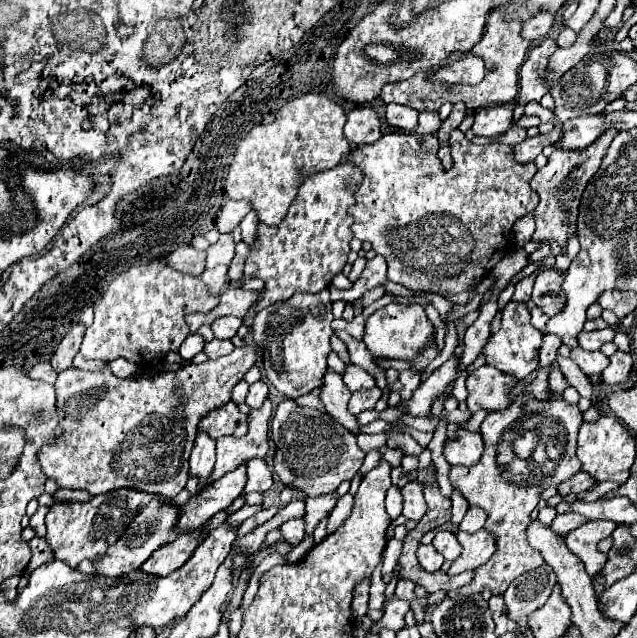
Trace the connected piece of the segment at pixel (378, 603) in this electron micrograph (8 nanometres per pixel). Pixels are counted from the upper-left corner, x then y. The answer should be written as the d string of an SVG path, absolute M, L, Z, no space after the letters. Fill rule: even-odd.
M381 560L379 565L374 569L371 575L371 585L369 590L368 608L380 610L383 607L386 589L386 584L382 580L381 569L383 561Z

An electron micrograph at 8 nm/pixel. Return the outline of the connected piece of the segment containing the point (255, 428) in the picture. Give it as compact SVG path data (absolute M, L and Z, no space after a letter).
M269 407L251 409L249 419L249 431L243 437L221 437L217 439L217 463L213 467L213 475L209 477L209 483L213 479L223 477L229 471L235 471L241 463L245 463L251 457L265 457L269 449Z

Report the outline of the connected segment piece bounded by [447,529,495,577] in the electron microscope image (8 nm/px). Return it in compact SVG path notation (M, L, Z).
M485 529L473 533L473 535L459 531L457 539L461 543L461 547L463 547L463 553L461 553L461 557L457 561L453 561L451 569L447 571L447 575L451 575L451 577L459 575L459 573L463 573L467 569L481 567L495 551L495 539Z

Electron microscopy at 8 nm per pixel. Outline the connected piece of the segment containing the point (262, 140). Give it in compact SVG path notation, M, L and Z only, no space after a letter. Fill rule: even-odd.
M305 93L301 97L295 97L287 101L275 115L275 121L271 125L257 125L251 129L251 133L242 139L233 158L233 165L229 167L226 176L225 193L231 199L249 199L253 205L253 211L259 217L259 223L265 225L277 225L283 221L283 217L289 211L289 205L297 197L297 191L301 183L317 173L331 169L339 165L351 151L349 141L343 135L343 127L347 123L347 115L341 105L337 105L333 99L329 99L323 93Z

